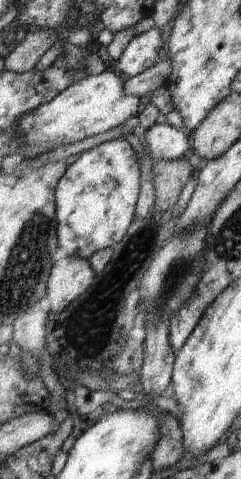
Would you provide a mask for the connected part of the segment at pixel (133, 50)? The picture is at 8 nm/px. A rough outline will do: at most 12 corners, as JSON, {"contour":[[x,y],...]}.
{"contour":[[154,27],[135,36],[117,60],[132,78],[154,65],[163,45]]}

